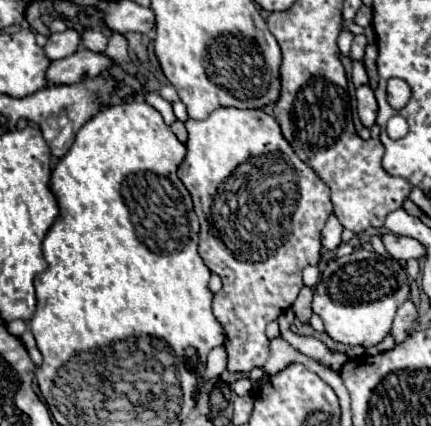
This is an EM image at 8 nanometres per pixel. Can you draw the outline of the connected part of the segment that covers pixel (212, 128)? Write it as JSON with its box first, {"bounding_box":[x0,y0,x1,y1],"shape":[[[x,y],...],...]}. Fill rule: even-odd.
{"bounding_box":[178,109,332,373],"shape":[[[216,109],[208,119],[204,121],[196,121],[196,119],[188,119],[186,121],[186,129],[188,129],[188,141],[186,141],[186,157],[184,157],[184,163],[180,165],[178,169],[178,177],[180,181],[184,183],[184,187],[188,189],[192,201],[194,201],[194,211],[198,215],[198,221],[200,221],[200,243],[198,243],[198,253],[200,257],[204,259],[206,267],[214,273],[220,275],[222,279],[222,289],[214,295],[214,303],[212,303],[212,311],[216,315],[216,319],[220,321],[220,325],[224,327],[224,333],[226,333],[226,343],[224,343],[224,349],[228,353],[228,369],[234,371],[234,373],[248,373],[250,369],[254,367],[262,367],[268,359],[268,337],[266,337],[266,325],[268,321],[274,321],[284,309],[288,309],[300,289],[304,287],[302,283],[302,269],[306,265],[318,265],[320,257],[322,257],[322,241],[320,241],[320,235],[322,235],[322,229],[324,229],[324,223],[328,219],[328,215],[332,213],[332,201],[330,201],[330,187],[316,175],[316,171],[304,163],[296,153],[294,149],[290,147],[290,143],[284,139],[282,135],[282,129],[280,125],[276,123],[274,117],[266,115],[264,111],[260,109]]]}

